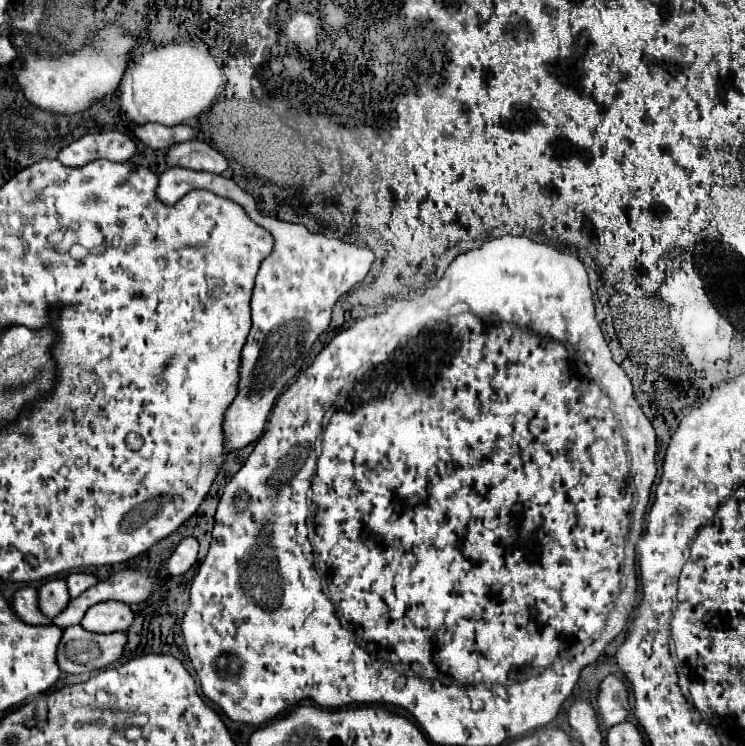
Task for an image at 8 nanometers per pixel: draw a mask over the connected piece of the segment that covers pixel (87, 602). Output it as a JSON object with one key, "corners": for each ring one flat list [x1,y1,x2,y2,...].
{"corners":[[123,569,111,575,105,581,99,581,93,585,93,589,87,589,81,597,71,599,67,609,53,619,55,625,59,627,69,627,77,625,85,611,101,601,121,601,127,605,133,603,143,603,147,601,155,587,157,587,159,577,153,575,149,569]]}

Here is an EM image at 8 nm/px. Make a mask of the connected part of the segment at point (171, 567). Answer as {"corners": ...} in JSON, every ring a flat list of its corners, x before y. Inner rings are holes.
{"corners":[[185,537,177,549,173,551,173,555,167,559,167,571,169,575,181,575,185,571,189,571,189,567,197,561,197,549,199,543,195,537]]}

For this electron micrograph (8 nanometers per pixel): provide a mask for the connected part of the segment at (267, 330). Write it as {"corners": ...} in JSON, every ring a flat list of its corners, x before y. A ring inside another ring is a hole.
{"corners":[[169,167,159,177,157,195,163,203,175,203,191,189,209,189,241,203,249,217,275,237,273,253,261,263,255,279,255,291,251,299,253,327,243,349,239,397,235,397,233,405,225,413,225,449,231,451,253,443,263,433,265,421,277,397,283,393,289,379,301,369,307,351,329,327,333,305,341,295,367,277,375,261,375,253,365,243,347,243,323,233,311,233,305,225,263,215,257,209,253,195,223,175]]}

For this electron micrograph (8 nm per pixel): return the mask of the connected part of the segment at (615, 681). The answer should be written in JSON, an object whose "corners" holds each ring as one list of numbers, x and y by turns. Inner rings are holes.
{"corners":[[619,675,605,677,599,689,597,705,599,705,599,715,607,727,625,721,631,711,625,679]]}

